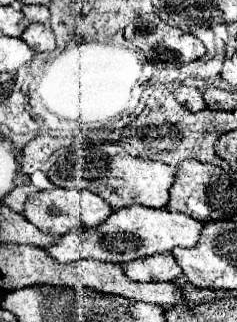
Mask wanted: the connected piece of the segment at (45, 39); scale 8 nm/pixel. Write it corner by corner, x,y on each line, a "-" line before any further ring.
30,23
28,29
22,33
22,39
24,39
36,53
54,51
54,47
56,47
54,33
52,33
52,27
50,27
50,25

